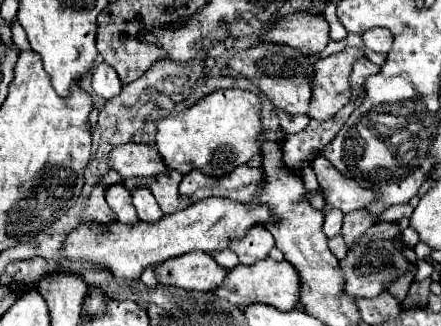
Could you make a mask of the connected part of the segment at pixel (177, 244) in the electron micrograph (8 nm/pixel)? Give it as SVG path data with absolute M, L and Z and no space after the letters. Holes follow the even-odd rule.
M206 197L198 203L188 205L182 211L164 215L158 223L138 223L138 227L122 227L114 223L112 227L78 227L74 229L66 243L64 255L70 261L92 261L96 265L108 267L116 277L138 279L148 265L160 265L168 259L180 257L190 251L222 251L234 239L242 239L248 229L260 223L278 221L276 215L264 203L240 203L228 197ZM220 245L220 247L214 247Z

